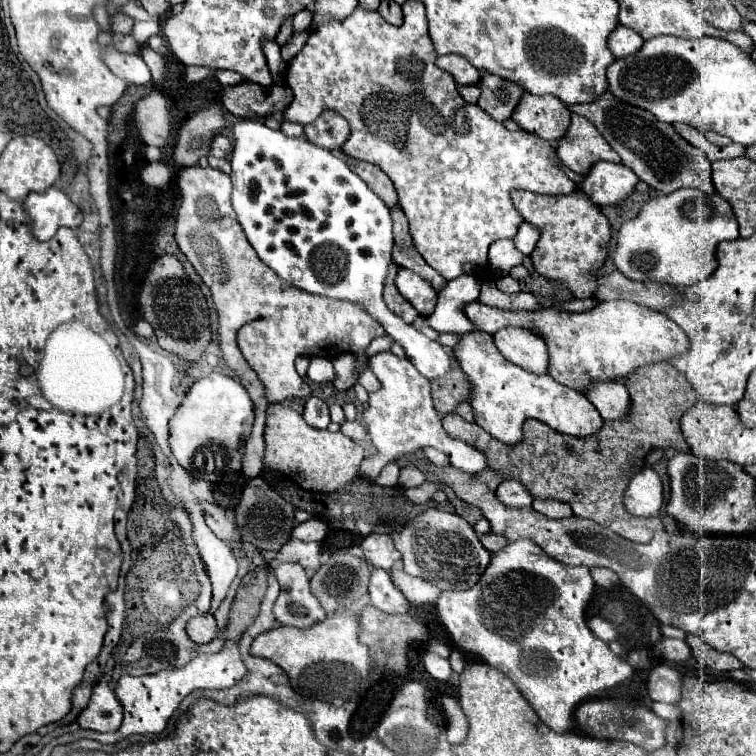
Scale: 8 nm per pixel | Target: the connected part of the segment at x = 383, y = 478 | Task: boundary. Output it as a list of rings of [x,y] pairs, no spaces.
[[[392,462],[378,474],[378,478],[374,482],[380,486],[398,486],[398,474],[400,474],[400,468],[396,462]]]

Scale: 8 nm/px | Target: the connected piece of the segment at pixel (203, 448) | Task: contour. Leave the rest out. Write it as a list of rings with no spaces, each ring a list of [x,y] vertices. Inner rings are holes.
[[[220,372],[196,380],[188,390],[182,406],[170,420],[170,448],[178,464],[208,482],[216,482],[228,472],[242,470],[244,438],[250,436],[254,424],[254,404],[248,390],[234,378]]]

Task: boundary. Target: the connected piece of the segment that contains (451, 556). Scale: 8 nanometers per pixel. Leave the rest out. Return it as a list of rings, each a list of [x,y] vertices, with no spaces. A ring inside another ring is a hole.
[[[428,508],[406,524],[396,540],[396,548],[402,552],[406,574],[422,578],[440,590],[470,590],[490,562],[490,552],[480,544],[474,528],[462,516],[440,508]]]

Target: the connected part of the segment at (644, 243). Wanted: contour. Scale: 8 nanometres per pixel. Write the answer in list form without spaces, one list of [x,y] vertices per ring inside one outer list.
[[[682,188],[672,194],[662,194],[656,198],[650,198],[640,208],[638,216],[624,222],[618,230],[616,248],[612,252],[614,266],[630,280],[636,282],[660,282],[674,288],[696,284],[704,278],[708,278],[718,262],[716,262],[716,246],[720,240],[734,240],[738,238],[738,222],[730,208],[730,204],[720,194],[704,194],[694,188]]]

